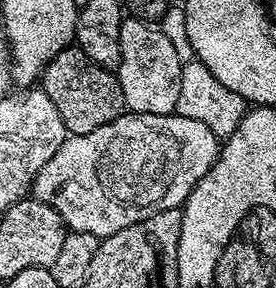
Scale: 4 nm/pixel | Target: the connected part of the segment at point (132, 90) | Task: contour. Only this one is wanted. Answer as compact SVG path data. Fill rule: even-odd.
M144 18L122 19L119 30L121 61L115 69L119 86L123 90L125 107L139 114L174 115L179 102L179 78L182 61L171 46L171 38L163 34L160 27Z

